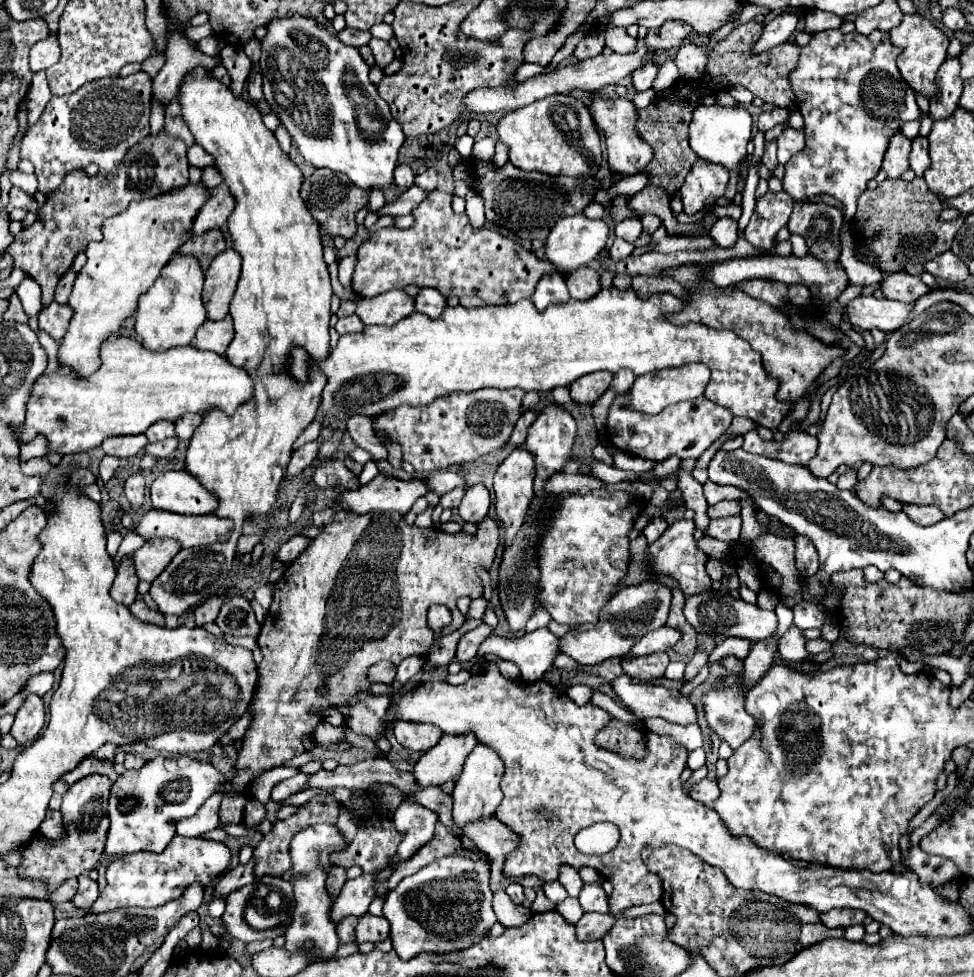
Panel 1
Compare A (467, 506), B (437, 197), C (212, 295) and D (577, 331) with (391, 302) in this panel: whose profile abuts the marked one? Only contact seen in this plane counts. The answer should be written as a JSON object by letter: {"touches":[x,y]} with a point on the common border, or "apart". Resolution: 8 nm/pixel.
{"A":"apart","B":{"touches":[379,294]},"C":"apart","D":{"touches":[393,324]}}

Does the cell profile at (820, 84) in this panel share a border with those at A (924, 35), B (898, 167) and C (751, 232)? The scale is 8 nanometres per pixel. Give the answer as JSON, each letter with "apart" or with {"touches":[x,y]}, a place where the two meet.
{"A":{"touches":[897,64]},"B":{"touches":[887,148]},"C":{"touches":[789,195]}}

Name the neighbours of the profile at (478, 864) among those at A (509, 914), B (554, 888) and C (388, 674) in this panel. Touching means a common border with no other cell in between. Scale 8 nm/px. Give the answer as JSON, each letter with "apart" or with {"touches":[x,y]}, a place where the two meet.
{"A":{"touches":[493,908]},"B":"apart","C":"apart"}

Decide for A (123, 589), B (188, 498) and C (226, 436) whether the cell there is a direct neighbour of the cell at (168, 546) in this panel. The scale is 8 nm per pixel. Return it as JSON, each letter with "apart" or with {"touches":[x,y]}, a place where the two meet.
{"A":{"touches":[134,567]},"B":"apart","C":{"touches":[166,565]}}

